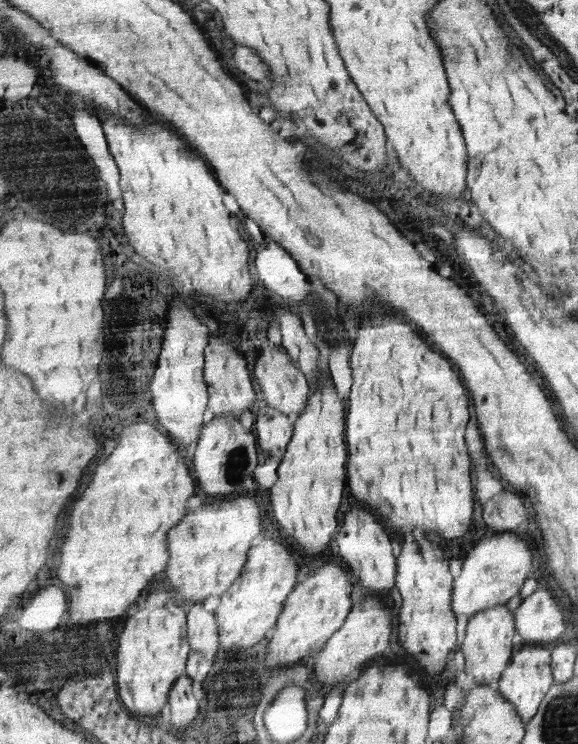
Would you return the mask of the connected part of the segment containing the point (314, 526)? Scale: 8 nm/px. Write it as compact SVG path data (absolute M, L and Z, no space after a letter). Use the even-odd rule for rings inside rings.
M329 374L326 381L321 381L318 389L313 390L310 394L310 400L307 403L307 410L293 421L294 435L289 443L286 455L282 458L278 468L278 479L273 487L270 488L270 500L274 518L277 520L283 537L293 542L297 554L301 556L321 554L329 548L329 542L334 540L333 532L337 532L339 520L339 508L341 500L345 498L345 478L347 476L347 454L348 444L345 442L345 404L340 397L338 388Z

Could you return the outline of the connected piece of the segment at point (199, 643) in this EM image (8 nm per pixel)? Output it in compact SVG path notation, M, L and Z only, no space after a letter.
M202 602L192 604L188 612L188 637L191 648L197 652L207 652L215 656L221 648L216 614L205 610Z

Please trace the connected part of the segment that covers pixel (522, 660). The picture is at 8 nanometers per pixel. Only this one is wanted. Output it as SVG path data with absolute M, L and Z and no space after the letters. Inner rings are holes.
M545 644L525 645L516 651L511 666L507 667L503 678L500 678L498 689L509 702L516 706L519 716L528 723L539 712L543 699L550 692L554 683L551 650L546 648Z

